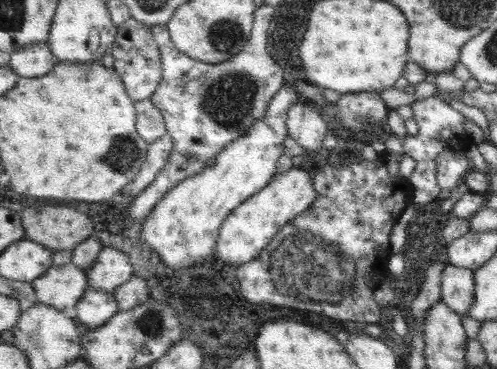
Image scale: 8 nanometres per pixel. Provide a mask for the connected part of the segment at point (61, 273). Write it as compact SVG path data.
M73 262L54 264L42 277L32 282L38 302L62 311L74 308L90 287L86 271Z

